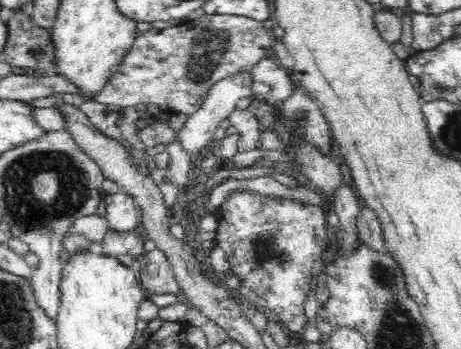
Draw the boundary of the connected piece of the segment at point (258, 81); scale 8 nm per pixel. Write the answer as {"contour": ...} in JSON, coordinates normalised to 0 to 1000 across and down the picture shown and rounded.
{"contour":[[[588,158],[560,178],[544,201],[549,284],[590,301],[612,292],[642,255],[631,206],[601,183]]]}

